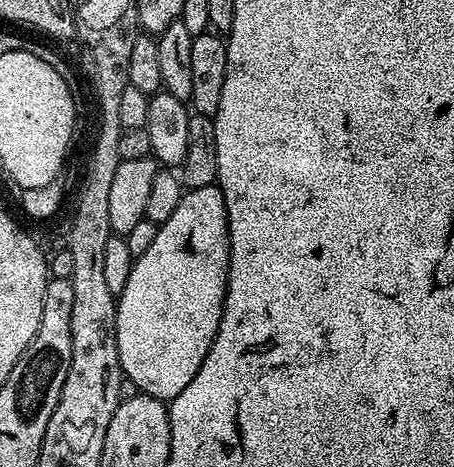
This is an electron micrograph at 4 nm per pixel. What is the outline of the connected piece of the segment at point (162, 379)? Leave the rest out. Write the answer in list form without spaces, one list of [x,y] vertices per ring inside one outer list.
[[[217,184],[183,192],[180,207],[176,207],[172,219],[159,224],[156,240],[148,247],[148,251],[134,258],[132,275],[128,275],[124,291],[116,297],[118,310],[114,330],[122,376],[138,388],[135,390],[139,394],[169,403],[176,399],[176,395],[180,395],[180,391],[184,391],[184,387],[188,387],[188,383],[192,383],[220,327],[229,270],[230,232],[224,195],[218,190]]]

